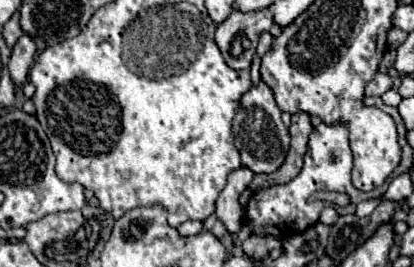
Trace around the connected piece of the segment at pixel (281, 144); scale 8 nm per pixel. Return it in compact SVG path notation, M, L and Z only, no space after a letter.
M260 80L258 86L248 90L240 98L240 106L236 110L234 122L232 122L232 134L234 134L234 146L238 148L242 156L242 164L250 168L254 174L270 174L278 170L288 154L290 134L288 128L280 120L282 110L274 102L274 94L266 82Z

